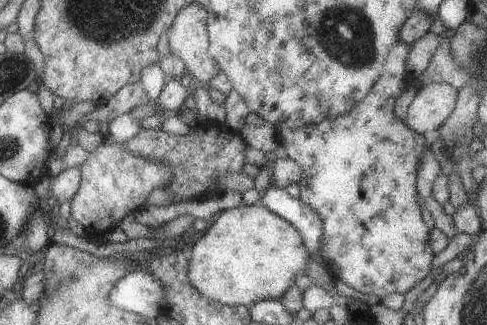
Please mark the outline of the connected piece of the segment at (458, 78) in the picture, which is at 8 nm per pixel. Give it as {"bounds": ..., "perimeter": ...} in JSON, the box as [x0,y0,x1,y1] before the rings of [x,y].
{"bounds":[418,39,469,91],"perimeter":[[[443,39],[430,58],[426,69],[418,77],[422,83],[443,83],[451,85],[456,91],[469,78],[466,70],[458,67],[449,54],[449,39]]]}

